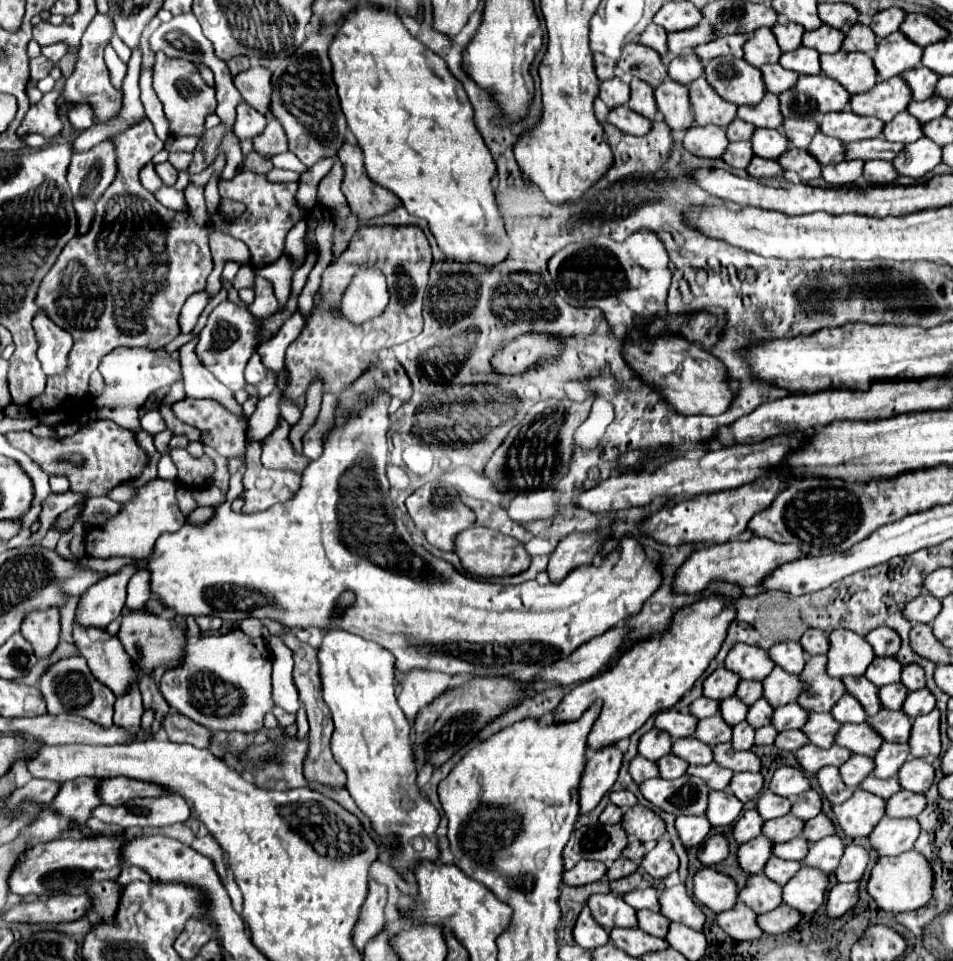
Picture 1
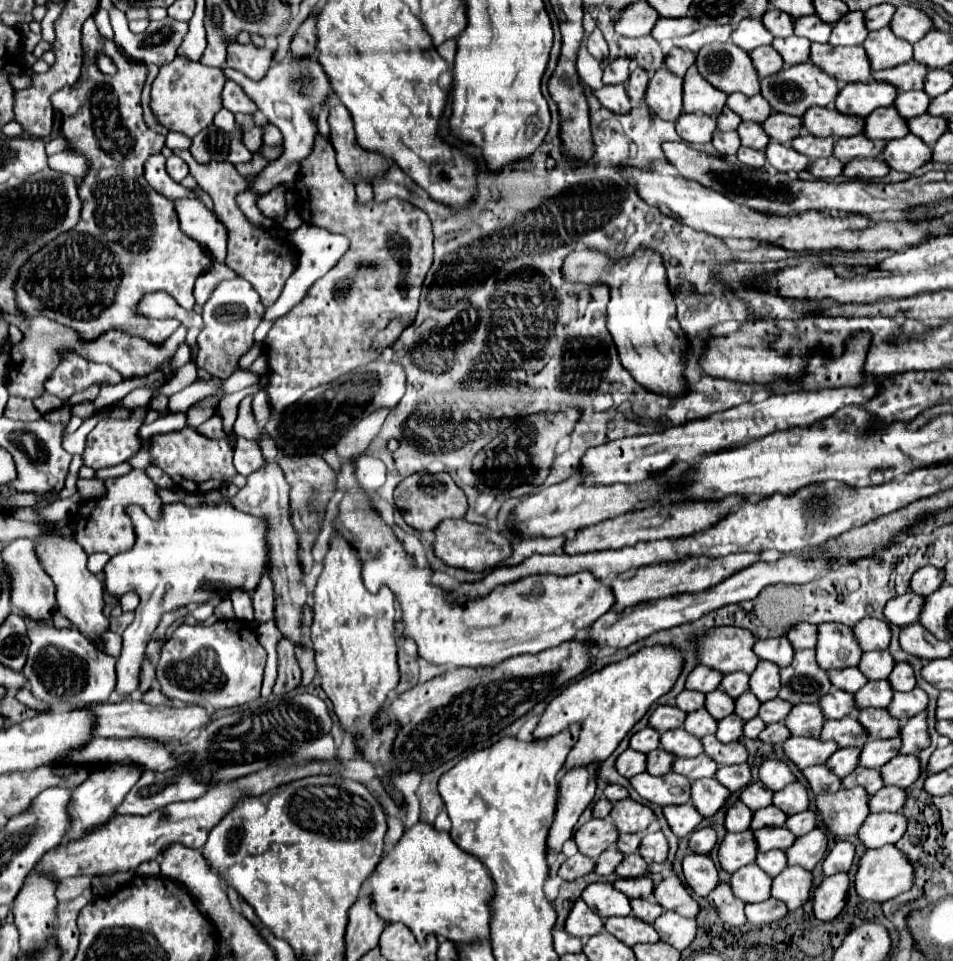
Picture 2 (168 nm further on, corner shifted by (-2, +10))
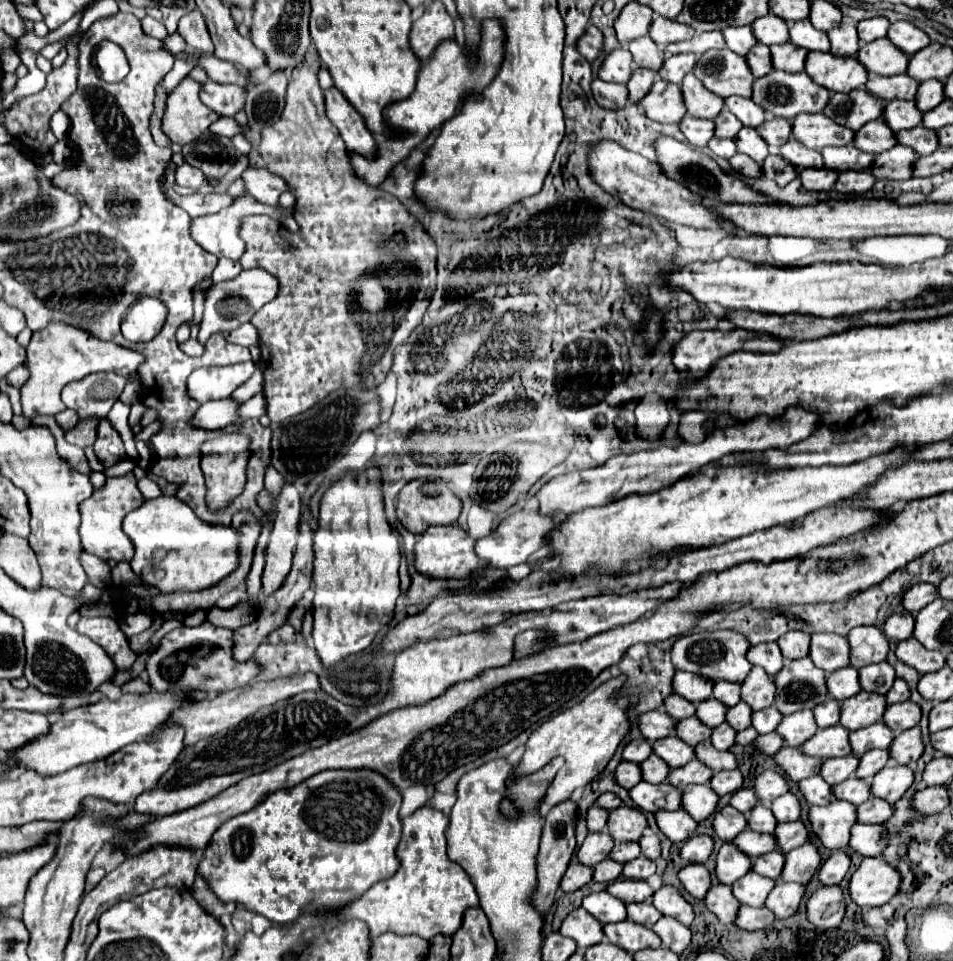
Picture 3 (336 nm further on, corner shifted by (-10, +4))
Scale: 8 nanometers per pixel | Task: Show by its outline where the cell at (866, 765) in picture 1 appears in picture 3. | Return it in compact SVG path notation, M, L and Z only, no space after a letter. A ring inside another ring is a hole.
M845 756L845 758L833 758L833 760L825 760L821 766L821 776L827 784L837 786L843 780L847 780L849 776L855 774L859 766L859 756Z

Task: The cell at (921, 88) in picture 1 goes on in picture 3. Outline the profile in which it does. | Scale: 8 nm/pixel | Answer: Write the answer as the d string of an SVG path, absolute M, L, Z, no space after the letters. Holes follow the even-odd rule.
M897 74L897 76L871 76L867 82L867 90L889 102L895 98L903 98L903 100L915 100L919 82L913 80L909 74Z

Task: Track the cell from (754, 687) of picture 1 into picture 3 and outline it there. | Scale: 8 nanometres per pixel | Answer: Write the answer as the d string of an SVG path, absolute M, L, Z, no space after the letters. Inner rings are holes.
M725 680L715 682L713 696L727 706L735 706L741 702L741 684L733 684L733 682L725 682Z

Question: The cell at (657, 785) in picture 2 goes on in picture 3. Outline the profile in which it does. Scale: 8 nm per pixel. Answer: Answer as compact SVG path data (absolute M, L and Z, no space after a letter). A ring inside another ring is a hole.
M643 780L629 790L629 796L645 812L679 810L681 808L681 790L669 782L649 784Z

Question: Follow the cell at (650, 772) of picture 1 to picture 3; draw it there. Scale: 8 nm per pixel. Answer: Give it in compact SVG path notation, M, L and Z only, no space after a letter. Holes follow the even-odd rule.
M621 762L615 770L615 780L617 784L621 784L623 788L633 788L635 784L639 784L643 780L641 776L641 768L635 762Z

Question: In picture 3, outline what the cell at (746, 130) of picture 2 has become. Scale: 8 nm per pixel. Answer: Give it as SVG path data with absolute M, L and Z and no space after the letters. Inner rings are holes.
M741 128L741 132L737 134L737 138L735 138L735 142L737 142L737 150L739 152L743 152L743 154L747 154L749 158L753 158L755 162L763 162L765 158L767 158L767 144L765 144L765 140L759 136L759 132L757 130L753 130L753 128Z

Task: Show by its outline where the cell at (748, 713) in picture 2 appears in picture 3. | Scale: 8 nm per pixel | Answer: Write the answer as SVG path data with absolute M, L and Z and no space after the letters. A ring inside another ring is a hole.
M739 702L737 706L729 708L725 722L727 722L729 726L733 726L735 730L745 730L745 728L751 726L751 716L753 716L753 710L749 708L749 704Z

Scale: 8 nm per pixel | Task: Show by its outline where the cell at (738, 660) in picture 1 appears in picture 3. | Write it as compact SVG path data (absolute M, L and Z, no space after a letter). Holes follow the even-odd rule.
M715 630L715 632L697 632L697 634L685 634L681 636L671 652L671 660L677 670L693 672L711 680L729 680L729 682L743 682L749 672L751 664L747 660L749 640L741 636L735 630Z

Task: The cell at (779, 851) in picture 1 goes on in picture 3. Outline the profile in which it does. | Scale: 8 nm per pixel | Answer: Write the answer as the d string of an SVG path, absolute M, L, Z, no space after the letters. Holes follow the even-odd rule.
M749 828L741 832L741 836L737 836L733 842L737 844L737 848L741 848L741 852L745 852L751 858L777 850L777 840L773 834L759 834Z

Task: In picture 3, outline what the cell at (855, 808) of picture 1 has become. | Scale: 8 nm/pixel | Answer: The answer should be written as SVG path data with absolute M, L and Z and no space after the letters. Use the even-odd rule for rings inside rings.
M833 800L829 806L811 806L809 818L825 848L843 850L849 844L853 824L857 824L857 806Z

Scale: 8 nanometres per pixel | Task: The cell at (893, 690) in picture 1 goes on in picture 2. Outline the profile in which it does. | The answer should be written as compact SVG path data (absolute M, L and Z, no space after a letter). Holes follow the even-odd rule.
M887 680L867 682L857 694L853 694L853 702L857 710L863 708L887 708L893 698L893 688Z

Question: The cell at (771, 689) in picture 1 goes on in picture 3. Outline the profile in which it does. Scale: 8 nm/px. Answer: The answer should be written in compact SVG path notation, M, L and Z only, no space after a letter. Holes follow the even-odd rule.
M753 666L753 670L749 672L741 686L741 698L753 710L763 710L771 706L775 702L775 692L777 692L775 680L763 668L757 666Z

